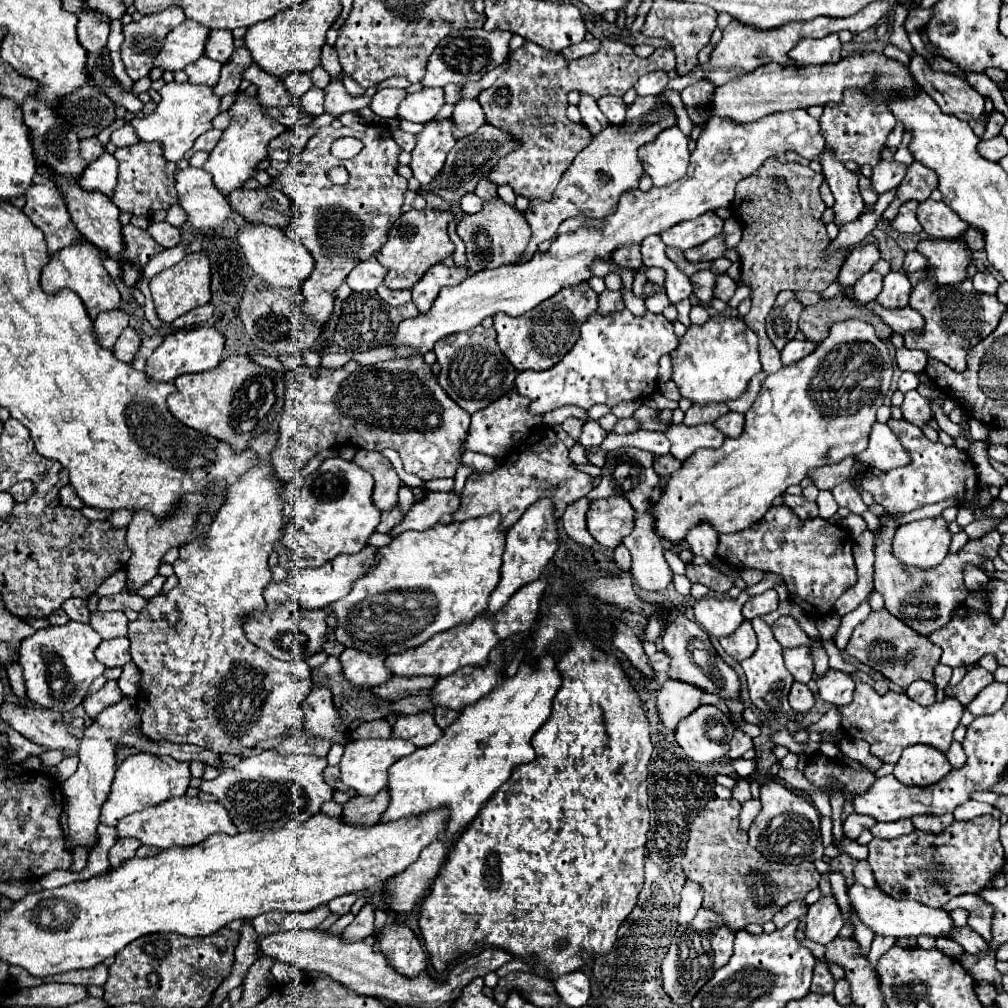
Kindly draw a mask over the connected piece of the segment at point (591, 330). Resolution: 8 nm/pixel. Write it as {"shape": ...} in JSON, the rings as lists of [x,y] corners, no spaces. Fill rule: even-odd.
{"shape":[[[628,309],[600,315],[594,313],[580,327],[580,339],[568,355],[546,371],[522,371],[516,377],[520,395],[532,399],[530,413],[544,415],[564,405],[588,409],[596,403],[608,407],[624,399],[644,399],[654,393],[658,381],[658,359],[676,349],[678,337],[672,323],[664,315],[644,313],[632,315]]]}

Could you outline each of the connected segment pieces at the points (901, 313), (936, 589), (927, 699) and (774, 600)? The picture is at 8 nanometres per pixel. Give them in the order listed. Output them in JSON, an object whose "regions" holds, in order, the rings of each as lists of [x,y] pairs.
{"regions":[[[[872,301],[872,303],[868,303],[868,309],[876,309],[876,313],[882,317],[882,321],[888,323],[894,333],[900,333],[900,335],[904,335],[908,329],[922,329],[924,327],[924,317],[910,307],[884,309],[876,301]]],[[[880,515],[880,529],[878,533],[874,533],[874,591],[884,597],[884,605],[894,617],[902,619],[918,633],[930,635],[942,629],[950,621],[950,613],[956,611],[968,597],[968,589],[964,585],[964,567],[974,565],[982,569],[984,559],[992,559],[998,555],[1000,533],[992,531],[990,535],[968,541],[958,553],[948,553],[948,557],[932,569],[904,569],[904,565],[900,565],[896,557],[892,557],[892,537],[898,525],[900,523],[892,515]]],[[[914,681],[906,691],[906,695],[918,701],[920,705],[932,705],[936,701],[936,689],[932,683],[926,683],[926,681]]],[[[768,589],[762,595],[756,595],[756,597],[748,599],[746,605],[744,605],[744,609],[742,609],[742,615],[750,621],[754,617],[772,613],[776,607],[778,607],[778,595],[776,595],[774,589]]]]}

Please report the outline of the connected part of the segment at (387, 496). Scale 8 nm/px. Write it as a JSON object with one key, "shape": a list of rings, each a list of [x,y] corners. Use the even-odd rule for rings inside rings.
{"shape":[[[358,449],[354,463],[374,477],[372,501],[380,511],[388,511],[398,503],[398,489],[402,485],[396,469],[380,451]]]}

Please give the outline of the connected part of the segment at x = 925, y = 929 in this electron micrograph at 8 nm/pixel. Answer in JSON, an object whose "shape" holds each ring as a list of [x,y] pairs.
{"shape":[[[852,883],[852,887],[848,889],[848,895],[850,895],[850,903],[852,903],[856,915],[860,917],[860,921],[864,921],[876,935],[892,935],[896,939],[918,937],[918,935],[948,937],[948,933],[956,927],[946,911],[934,909],[934,907],[928,907],[928,905],[922,905],[916,901],[898,901],[898,899],[882,893],[878,887],[866,889],[860,883]]]}

